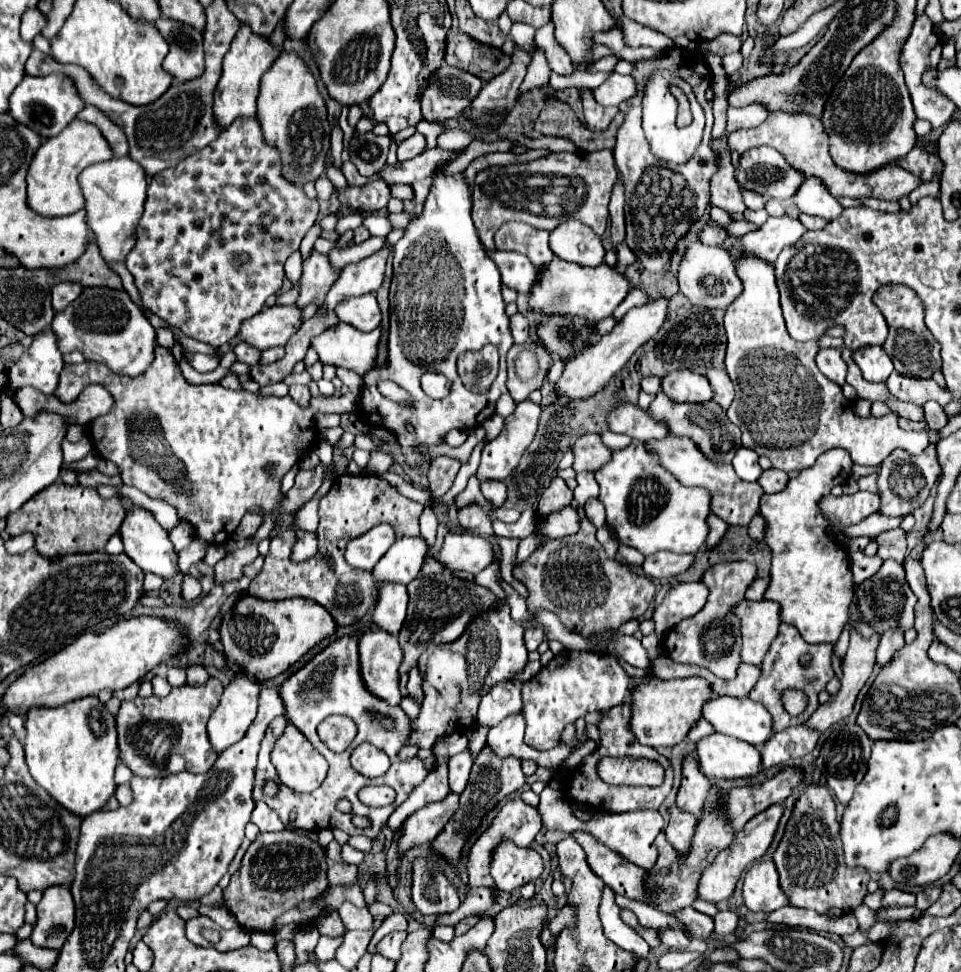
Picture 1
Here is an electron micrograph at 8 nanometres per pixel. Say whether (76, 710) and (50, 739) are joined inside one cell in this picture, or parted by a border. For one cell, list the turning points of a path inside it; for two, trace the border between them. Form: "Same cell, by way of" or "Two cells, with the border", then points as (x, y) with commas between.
Same cell, by way of (71, 728)

